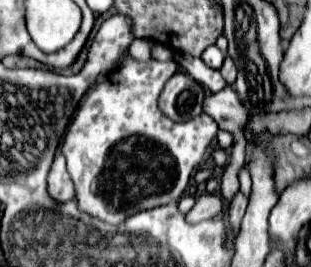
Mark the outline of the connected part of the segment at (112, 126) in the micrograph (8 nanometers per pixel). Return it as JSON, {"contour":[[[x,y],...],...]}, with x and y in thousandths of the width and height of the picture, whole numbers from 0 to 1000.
{"contour":[[[402,202],[376,255],[350,277],[312,292],[312,307],[280,337],[260,367],[248,419],[228,442],[228,464],[209,502],[209,532],[196,569],[215,592],[215,637],[241,689],[241,742],[267,794],[312,809],[338,831],[383,839],[408,801],[434,801],[447,787],[479,787],[498,772],[524,772],[537,757],[569,757],[588,712],[608,689],[614,644],[646,614],[678,524],[698,509],[698,457],[672,442],[659,419],[601,449],[556,457],[537,442],[511,397],[505,367],[531,322],[531,307],[576,262],[563,225],[498,225],[447,232]]]}

